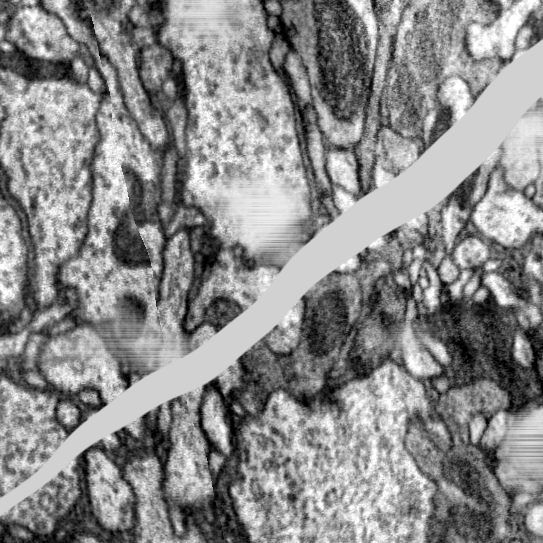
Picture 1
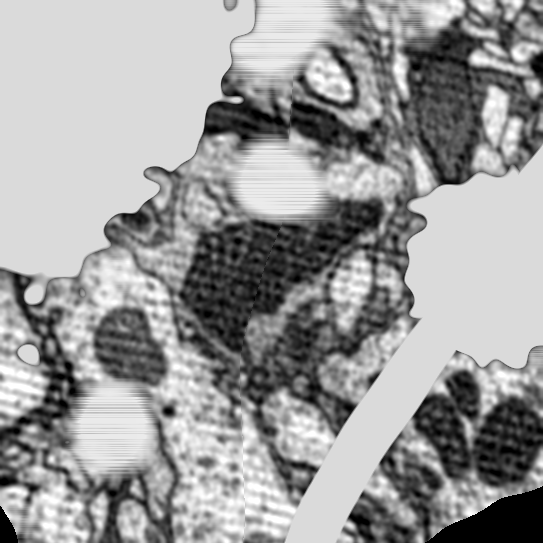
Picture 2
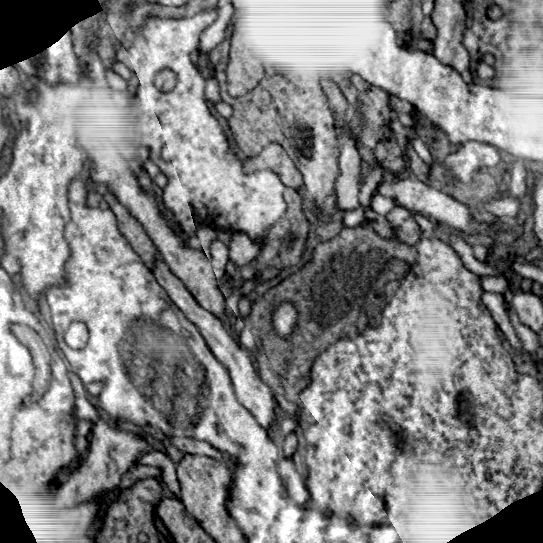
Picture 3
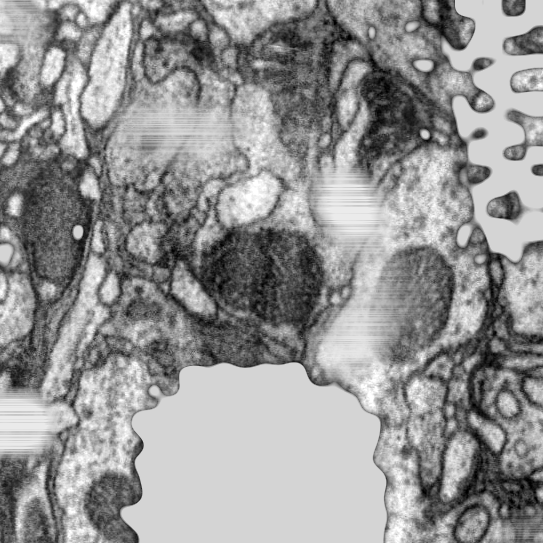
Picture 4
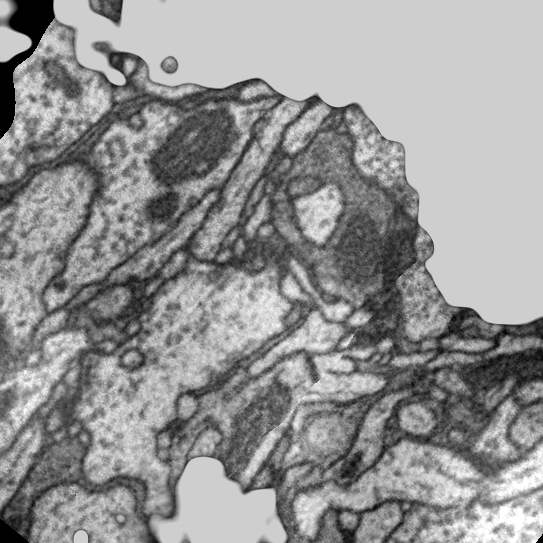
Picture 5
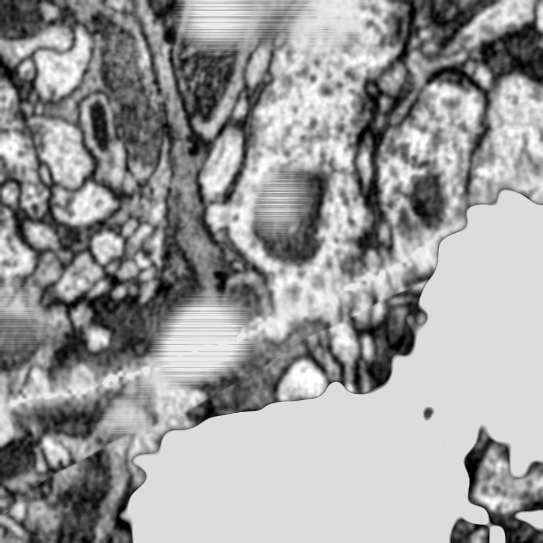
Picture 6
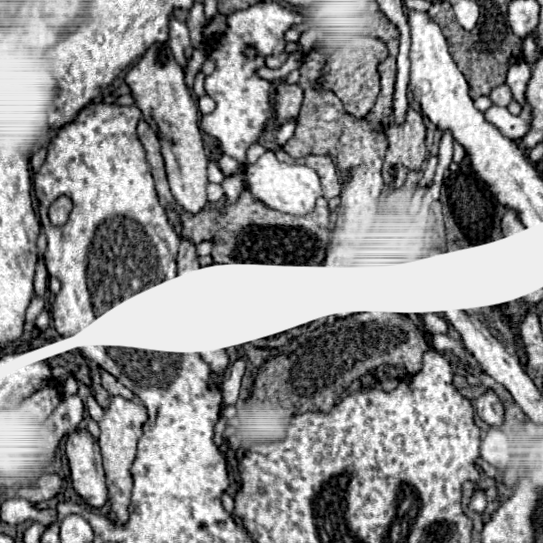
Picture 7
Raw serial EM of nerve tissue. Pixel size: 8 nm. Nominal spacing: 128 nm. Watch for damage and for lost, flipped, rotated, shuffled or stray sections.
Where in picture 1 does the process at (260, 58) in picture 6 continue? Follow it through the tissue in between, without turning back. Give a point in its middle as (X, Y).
(293, 67)

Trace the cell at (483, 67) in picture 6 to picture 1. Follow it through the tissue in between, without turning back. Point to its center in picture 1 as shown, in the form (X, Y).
(79, 70)

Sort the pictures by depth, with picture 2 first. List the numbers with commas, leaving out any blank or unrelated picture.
2, 4, 7, 3, 5, 1, 6

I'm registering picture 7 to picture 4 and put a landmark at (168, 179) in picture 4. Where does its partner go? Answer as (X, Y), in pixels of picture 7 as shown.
(369, 160)

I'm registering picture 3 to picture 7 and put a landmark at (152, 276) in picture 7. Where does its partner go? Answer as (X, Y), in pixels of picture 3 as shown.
(192, 364)

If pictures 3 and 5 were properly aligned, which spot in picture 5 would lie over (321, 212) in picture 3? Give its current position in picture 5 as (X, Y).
(325, 320)

